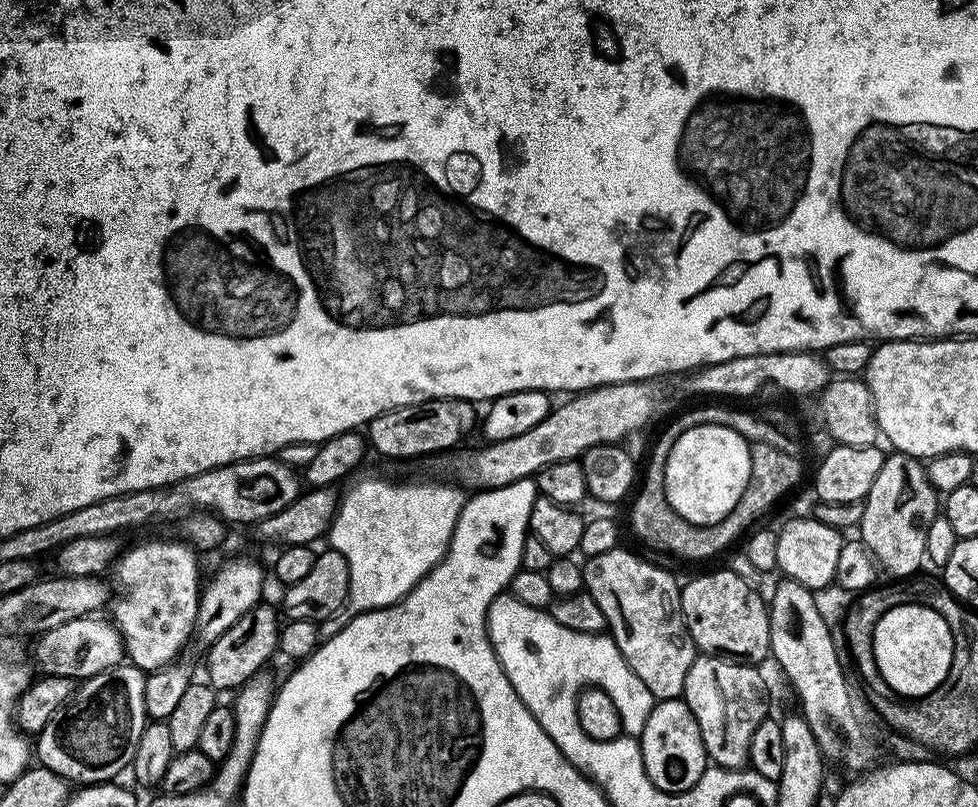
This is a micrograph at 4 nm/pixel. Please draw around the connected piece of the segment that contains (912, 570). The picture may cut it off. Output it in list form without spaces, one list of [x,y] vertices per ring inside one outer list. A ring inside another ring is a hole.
[[[893,451],[891,454],[885,455],[882,470],[878,470],[878,478],[874,478],[874,486],[870,486],[868,495],[864,500],[864,513],[862,514],[862,522],[858,529],[859,539],[863,540],[864,547],[872,553],[872,559],[876,561],[881,569],[884,568],[889,572],[892,578],[911,578],[921,571],[920,567],[926,564],[926,533],[930,531],[930,522],[934,522],[934,518],[938,515],[938,493],[936,488],[928,480],[927,467],[914,456],[907,456],[901,452]]]

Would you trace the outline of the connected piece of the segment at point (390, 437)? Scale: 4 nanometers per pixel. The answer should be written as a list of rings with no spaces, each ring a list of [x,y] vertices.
[[[427,400],[421,404],[411,404],[410,406],[402,406],[395,408],[389,412],[378,414],[378,418],[374,418],[366,425],[366,440],[372,448],[380,456],[389,456],[392,460],[408,460],[411,456],[428,456],[431,452],[444,452],[447,448],[452,448],[468,431],[472,428],[472,423],[477,423],[478,412],[474,409],[471,400]]]

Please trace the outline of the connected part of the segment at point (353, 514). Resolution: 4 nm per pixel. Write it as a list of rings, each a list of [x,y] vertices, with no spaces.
[[[368,476],[357,484],[347,485],[349,488],[339,497],[336,517],[328,527],[326,540],[332,543],[329,544],[331,551],[342,554],[342,558],[346,558],[346,566],[350,566],[348,603],[347,610],[335,612],[327,620],[329,629],[334,630],[342,623],[348,623],[353,614],[373,612],[375,608],[389,608],[391,604],[397,604],[445,556],[466,499],[465,493],[455,483],[447,483],[395,484],[392,480]]]

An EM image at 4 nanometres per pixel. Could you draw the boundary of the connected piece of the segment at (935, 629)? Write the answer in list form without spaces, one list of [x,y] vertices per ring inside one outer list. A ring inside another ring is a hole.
[[[929,605],[894,606],[874,626],[874,658],[882,678],[897,697],[927,698],[949,678],[954,659],[950,626]]]

